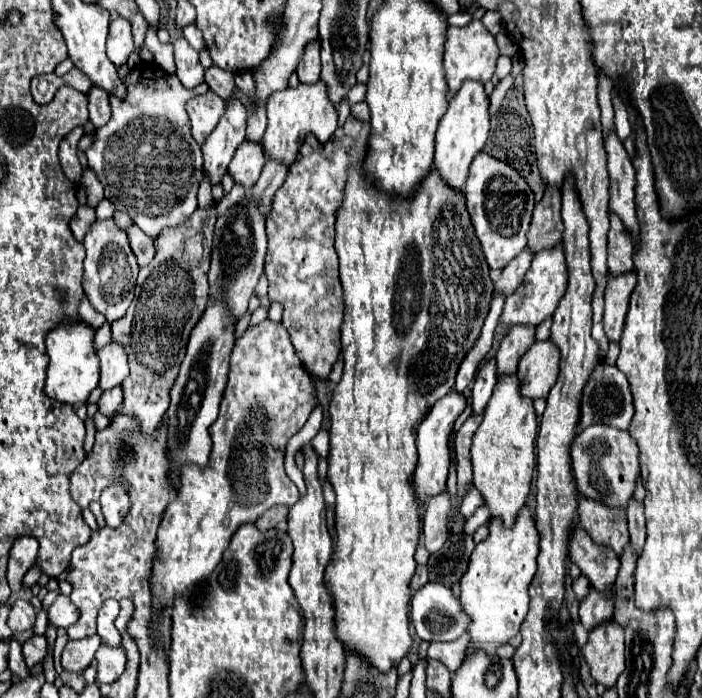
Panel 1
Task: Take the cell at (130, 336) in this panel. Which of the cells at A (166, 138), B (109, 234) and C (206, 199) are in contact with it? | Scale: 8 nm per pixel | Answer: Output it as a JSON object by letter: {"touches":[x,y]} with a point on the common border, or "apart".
{"A":{"touches":[177,225]},"B":{"touches":[132,298]},"C":{"touches":[207,209]}}

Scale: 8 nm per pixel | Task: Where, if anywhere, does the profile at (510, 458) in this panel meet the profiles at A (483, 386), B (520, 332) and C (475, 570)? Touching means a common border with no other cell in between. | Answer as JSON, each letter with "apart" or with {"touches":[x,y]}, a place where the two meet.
{"A":{"touches":[490,396]},"B":{"touches":[506,374]},"C":{"touches":[514,520]}}

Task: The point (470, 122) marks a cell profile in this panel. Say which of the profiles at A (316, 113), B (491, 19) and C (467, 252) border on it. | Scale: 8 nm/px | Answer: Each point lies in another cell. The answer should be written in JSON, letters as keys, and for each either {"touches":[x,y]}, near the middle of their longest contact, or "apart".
{"A":"apart","B":"apart","C":{"touches":[444,181]}}

